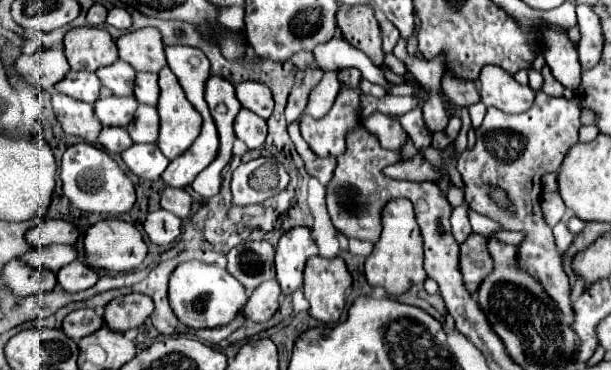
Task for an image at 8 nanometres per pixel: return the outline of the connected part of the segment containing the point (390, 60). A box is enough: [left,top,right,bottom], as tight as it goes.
[384,53,407,76]

